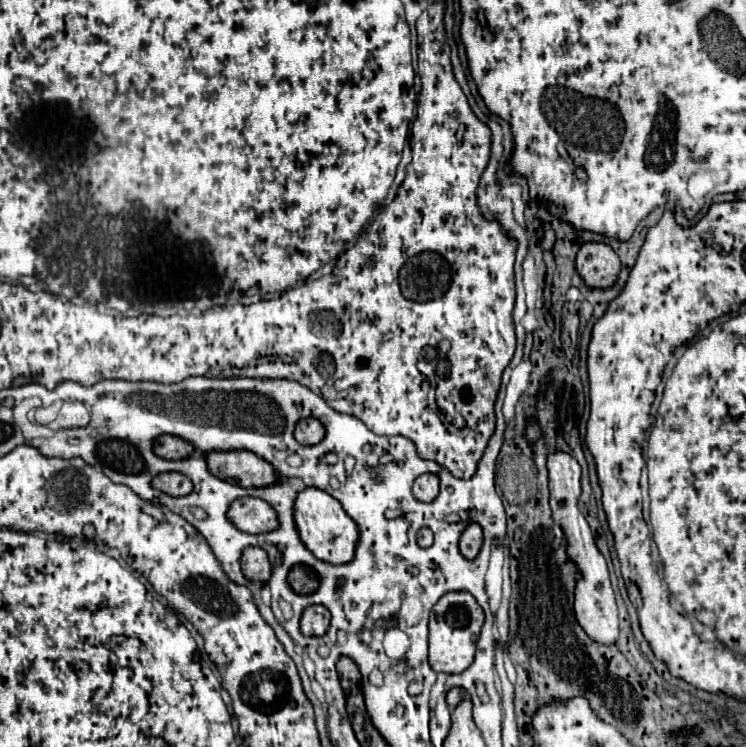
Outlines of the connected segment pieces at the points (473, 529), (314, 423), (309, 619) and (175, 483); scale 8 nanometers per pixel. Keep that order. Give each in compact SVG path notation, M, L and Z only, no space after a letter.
M469 523L467 529L463 531L461 535L461 541L459 541L459 551L463 553L463 557L467 559L475 559L479 549L483 545L483 533L481 533L481 527L477 523Z
M301 419L295 427L295 439L301 443L301 445L315 445L323 439L325 435L325 429L323 425L317 421L317 419Z
M311 605L301 615L301 633L307 637L311 637L311 635L319 637L327 631L329 619L331 619L331 615L323 605Z
M159 473L155 477L155 481L151 481L151 485L155 485L155 489L159 489L171 497L187 495L193 489L193 483L181 473Z

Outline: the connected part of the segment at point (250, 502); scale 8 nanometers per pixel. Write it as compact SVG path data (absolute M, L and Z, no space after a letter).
M255 497L235 499L227 509L227 519L245 533L267 533L277 529L277 515L269 503Z

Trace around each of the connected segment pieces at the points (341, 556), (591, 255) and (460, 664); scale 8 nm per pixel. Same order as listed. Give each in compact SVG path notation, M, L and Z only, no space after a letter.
M307 487L303 489L297 499L295 499L295 507L293 507L293 519L295 519L295 529L297 535L301 537L303 545L321 561L327 563L349 563L353 559L353 549L357 545L357 525L355 521L343 511L341 503L337 499L333 499L331 495L327 495L321 489L315 487Z
M585 243L577 253L577 273L589 289L609 289L615 285L621 263L605 243Z
M467 591L443 595L431 609L429 619L429 665L435 673L461 673L473 663L479 629L485 621L483 609Z

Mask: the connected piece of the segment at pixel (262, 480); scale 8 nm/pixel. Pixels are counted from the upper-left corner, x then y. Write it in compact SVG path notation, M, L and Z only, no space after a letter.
M211 451L205 455L205 459L207 459L207 467L211 475L221 477L225 481L233 481L239 487L265 487L277 479L273 467L251 451Z

